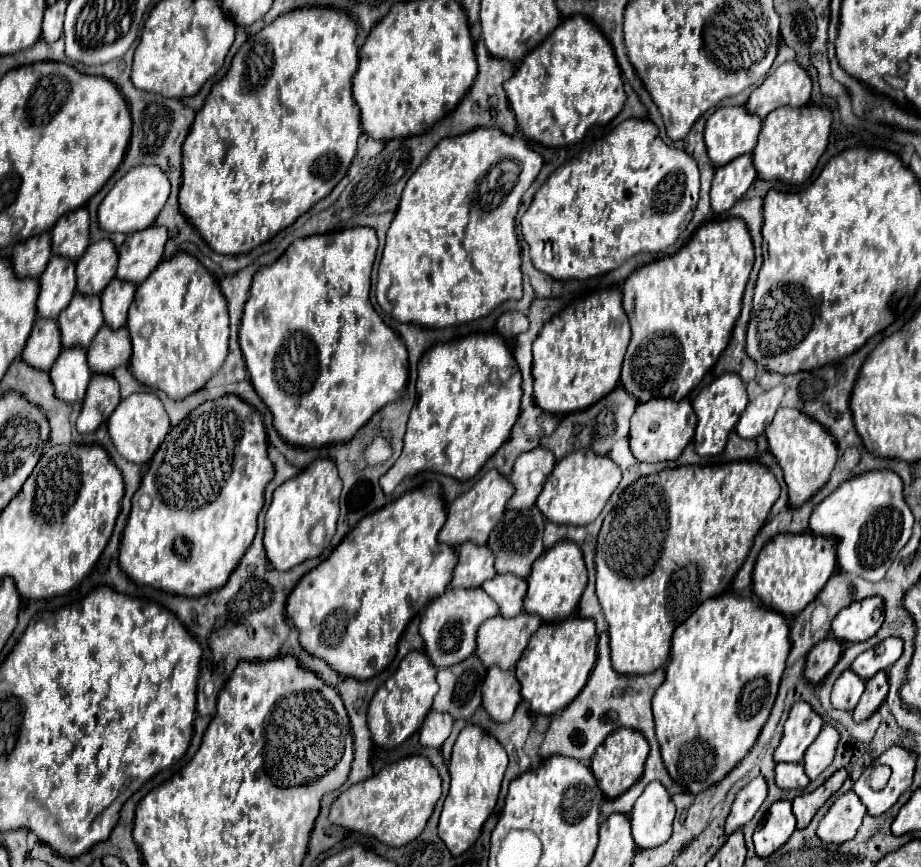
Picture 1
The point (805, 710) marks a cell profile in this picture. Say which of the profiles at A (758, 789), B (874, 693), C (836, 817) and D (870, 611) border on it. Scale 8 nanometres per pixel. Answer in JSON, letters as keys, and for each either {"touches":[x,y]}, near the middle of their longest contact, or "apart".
{"A":"apart","B":"apart","C":"apart","D":"apart"}

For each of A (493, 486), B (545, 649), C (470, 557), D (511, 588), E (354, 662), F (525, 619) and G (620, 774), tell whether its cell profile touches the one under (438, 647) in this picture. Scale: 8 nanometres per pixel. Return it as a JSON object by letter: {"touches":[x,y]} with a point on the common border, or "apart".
{"A":"apart","B":"apart","C":{"touches":[464,588]},"D":{"touches":[491,599]},"E":{"touches":[433,598]},"F":{"touches":[477,631]},"G":"apart"}

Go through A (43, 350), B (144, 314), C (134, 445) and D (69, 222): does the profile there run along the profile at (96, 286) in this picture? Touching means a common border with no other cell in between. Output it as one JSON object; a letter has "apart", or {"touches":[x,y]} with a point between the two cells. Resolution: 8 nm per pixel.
{"A":"apart","B":"apart","C":"apart","D":{"touches":[83,252]}}

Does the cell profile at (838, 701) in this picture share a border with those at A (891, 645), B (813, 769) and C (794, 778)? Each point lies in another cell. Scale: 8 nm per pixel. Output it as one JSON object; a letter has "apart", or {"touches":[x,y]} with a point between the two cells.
{"A":{"touches":[856,674]},"B":"apart","C":"apart"}

